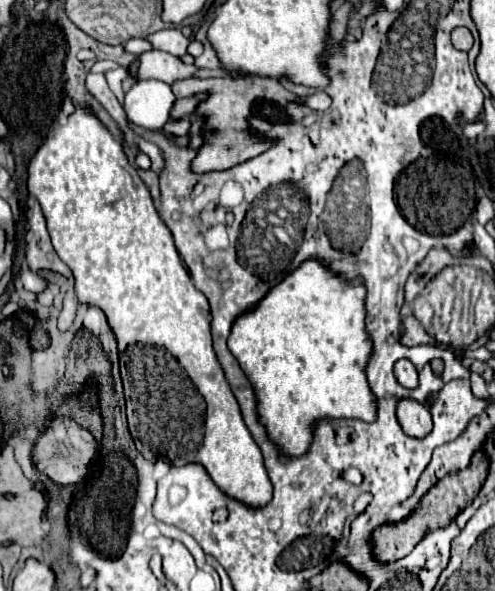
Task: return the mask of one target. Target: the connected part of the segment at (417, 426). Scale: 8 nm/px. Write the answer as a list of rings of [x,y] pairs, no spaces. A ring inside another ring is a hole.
[[[401,399],[397,403],[397,421],[407,435],[417,439],[423,439],[433,427],[429,409],[415,399]]]

